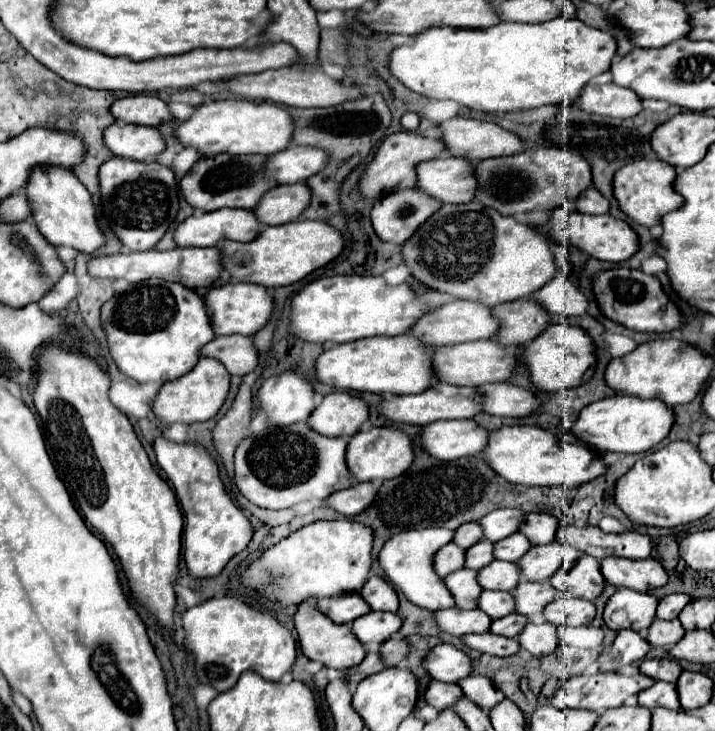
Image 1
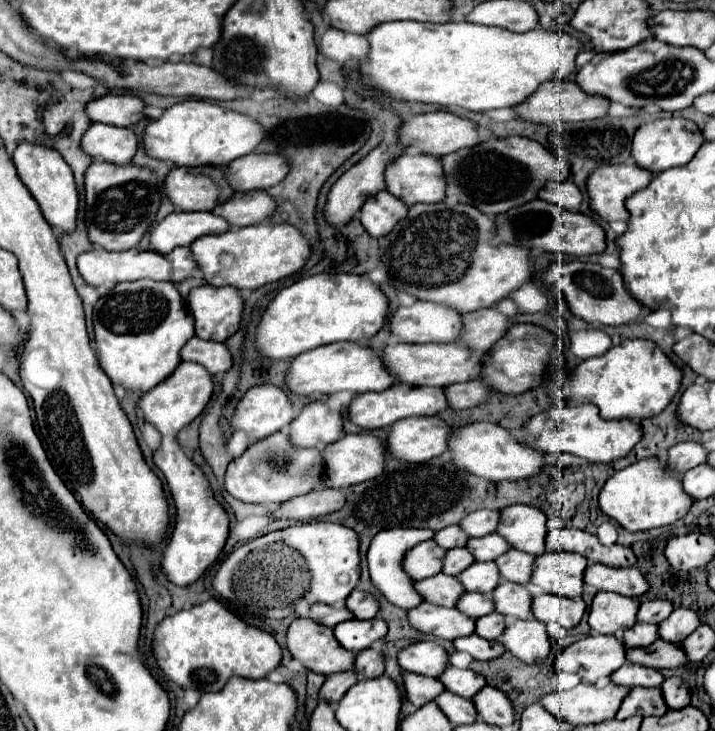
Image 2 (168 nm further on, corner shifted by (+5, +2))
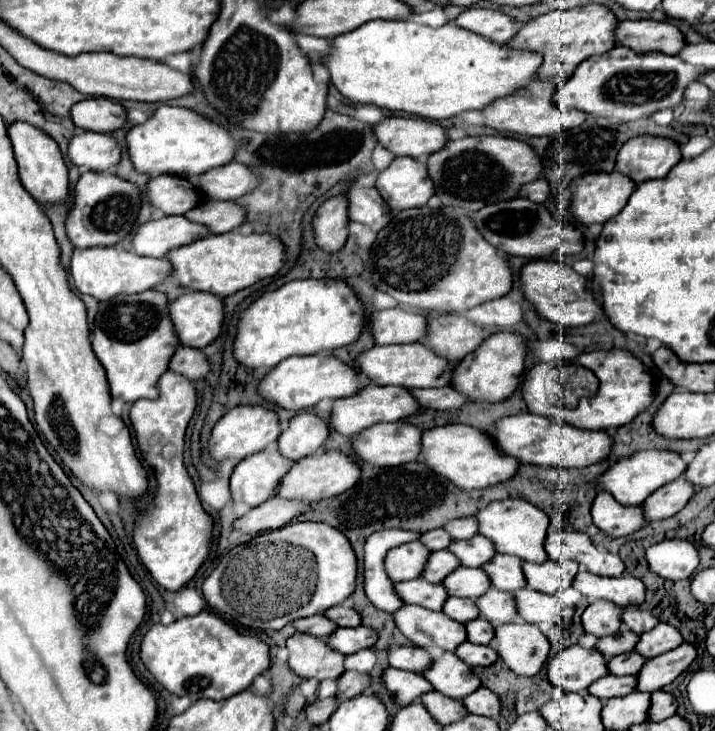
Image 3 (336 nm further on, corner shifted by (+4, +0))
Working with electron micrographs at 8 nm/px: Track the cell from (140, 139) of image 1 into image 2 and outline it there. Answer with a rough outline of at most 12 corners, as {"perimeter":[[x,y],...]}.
{"perimeter":[[93,123],[81,147],[95,161],[135,157],[133,129]]}

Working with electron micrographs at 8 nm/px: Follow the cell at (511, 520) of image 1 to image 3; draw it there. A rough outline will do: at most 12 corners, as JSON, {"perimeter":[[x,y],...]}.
{"perimeter":[[474,517],[452,519],[444,531],[452,539],[468,539],[478,533]]}

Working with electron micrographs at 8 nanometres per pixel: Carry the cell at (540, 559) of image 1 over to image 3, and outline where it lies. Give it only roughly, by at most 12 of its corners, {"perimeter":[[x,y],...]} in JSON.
{"perimeter":[[494,555],[482,565],[492,587],[518,591],[526,587],[522,561]]}

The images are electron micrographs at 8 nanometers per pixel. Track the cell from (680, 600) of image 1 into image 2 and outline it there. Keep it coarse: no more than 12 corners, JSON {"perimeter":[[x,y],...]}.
{"perimeter":[[665,599],[643,601],[639,621],[659,625],[673,611]]}

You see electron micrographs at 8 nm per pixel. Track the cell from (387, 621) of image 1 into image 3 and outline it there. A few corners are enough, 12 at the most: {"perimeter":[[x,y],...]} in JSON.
{"perimeter":[[340,627],[326,643],[342,655],[376,643],[374,629]]}

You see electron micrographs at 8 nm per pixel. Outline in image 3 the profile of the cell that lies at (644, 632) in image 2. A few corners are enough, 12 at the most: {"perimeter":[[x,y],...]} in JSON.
{"perimeter":[[620,627],[616,635],[598,639],[604,659],[634,649],[638,635]]}

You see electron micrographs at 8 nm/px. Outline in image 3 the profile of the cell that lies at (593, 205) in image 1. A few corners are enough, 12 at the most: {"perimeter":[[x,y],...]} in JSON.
{"perimeter":[[546,179],[522,185],[518,197],[544,203],[552,189]]}

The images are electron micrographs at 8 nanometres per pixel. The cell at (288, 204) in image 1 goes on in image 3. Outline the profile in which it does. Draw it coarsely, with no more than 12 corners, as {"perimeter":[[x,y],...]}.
{"perimeter":[[206,199],[184,217],[208,231],[228,233],[244,221],[232,201]]}

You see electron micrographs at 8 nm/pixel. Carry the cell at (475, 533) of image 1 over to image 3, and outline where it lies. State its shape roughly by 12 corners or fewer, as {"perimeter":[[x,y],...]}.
{"perimeter":[[432,529],[418,539],[428,551],[440,551],[450,545],[444,529]]}

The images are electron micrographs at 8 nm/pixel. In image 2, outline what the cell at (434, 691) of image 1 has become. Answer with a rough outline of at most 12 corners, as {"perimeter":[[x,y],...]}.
{"perimeter":[[403,673],[407,699],[415,707],[445,691],[439,679]]}

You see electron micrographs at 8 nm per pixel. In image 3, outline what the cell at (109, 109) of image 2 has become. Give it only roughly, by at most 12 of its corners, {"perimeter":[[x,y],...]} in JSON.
{"perimeter":[[106,97],[70,109],[84,131],[112,133],[126,123],[124,107]]}

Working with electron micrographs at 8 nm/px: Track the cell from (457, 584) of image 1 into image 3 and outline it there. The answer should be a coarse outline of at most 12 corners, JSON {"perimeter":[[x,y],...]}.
{"perimeter":[[420,579],[394,583],[406,605],[442,611],[444,585]]}

